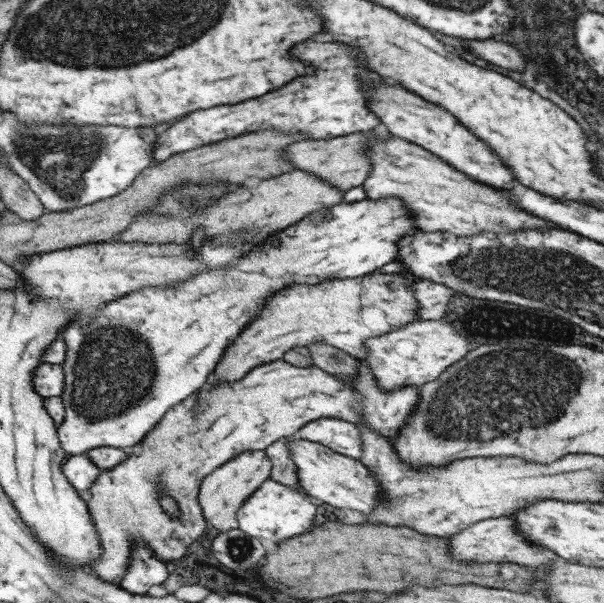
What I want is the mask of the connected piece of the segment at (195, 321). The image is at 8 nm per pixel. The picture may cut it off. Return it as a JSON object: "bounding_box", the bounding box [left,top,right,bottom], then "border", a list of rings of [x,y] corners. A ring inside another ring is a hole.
{"bounding_box":[57,197,418,456],"border":[[[398,197],[340,202],[318,209],[278,231],[278,239],[268,237],[262,247],[236,259],[228,269],[206,269],[169,287],[132,291],[106,302],[90,314],[76,312],[74,320],[60,330],[59,337],[66,343],[66,355],[61,364],[64,390],[59,395],[65,416],[57,429],[62,449],[66,455],[74,456],[97,447],[123,448],[141,443],[168,410],[193,397],[205,385],[225,357],[226,347],[240,337],[273,296],[293,286],[316,286],[328,279],[352,279],[376,272],[397,260],[397,241],[415,231],[418,229],[414,219]]]}

